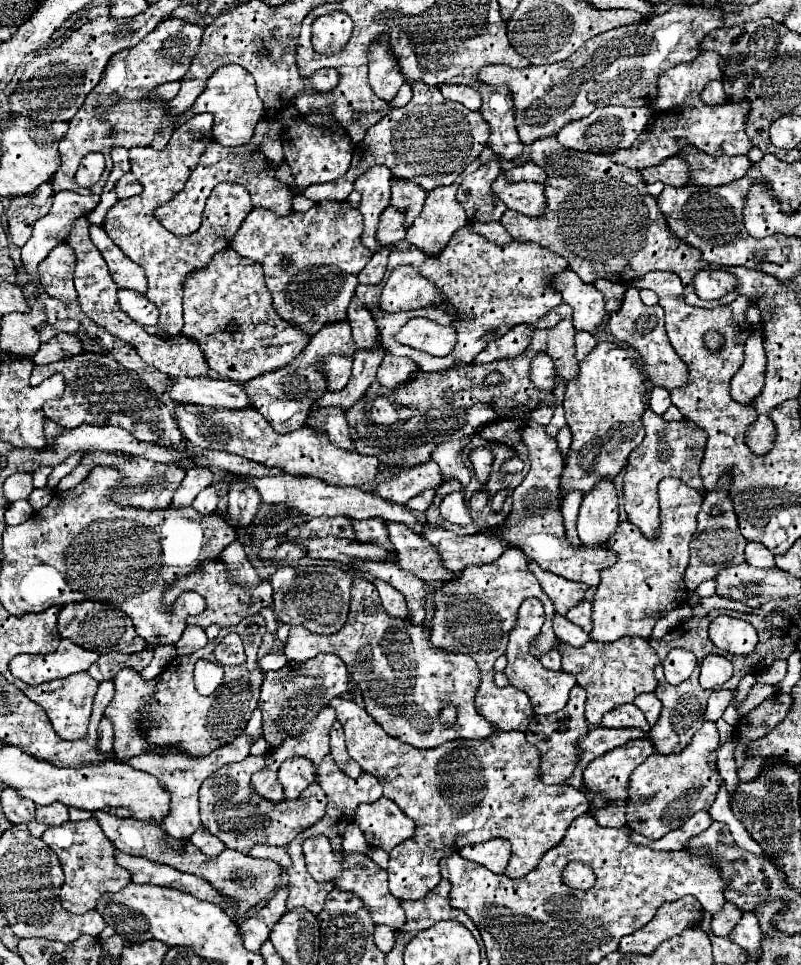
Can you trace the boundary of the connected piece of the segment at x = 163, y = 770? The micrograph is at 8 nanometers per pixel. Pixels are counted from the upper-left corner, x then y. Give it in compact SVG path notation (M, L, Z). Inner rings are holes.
M239 735L233 743L227 743L219 749L211 751L211 755L205 755L205 757L199 757L199 759L185 755L185 753L173 753L173 755L167 755L167 757L161 755L161 753L151 753L151 755L133 757L129 761L129 765L139 769L139 771L153 775L155 779L159 779L159 783L163 783L163 789L169 791L169 795L171 795L171 807L169 807L169 813L163 817L163 827L171 837L189 839L195 833L195 827L201 825L201 821L199 821L199 801L197 801L197 791L199 791L201 783L213 771L217 771L219 767L229 765L233 761L243 761L249 755L249 745L251 743L243 735Z

